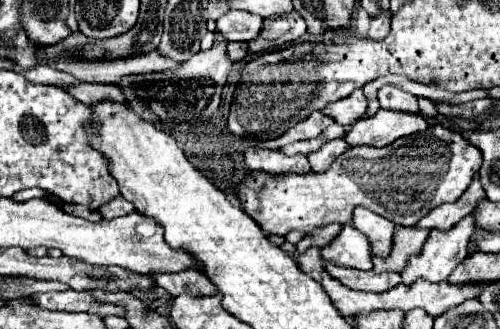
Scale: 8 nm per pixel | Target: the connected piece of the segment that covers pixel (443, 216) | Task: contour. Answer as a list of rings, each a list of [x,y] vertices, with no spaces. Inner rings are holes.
[[[479,178],[471,182],[471,186],[465,190],[465,194],[455,200],[453,204],[443,204],[437,210],[431,210],[427,216],[423,216],[415,226],[423,230],[451,230],[461,218],[469,216],[475,210],[475,204],[483,198],[483,188]]]

